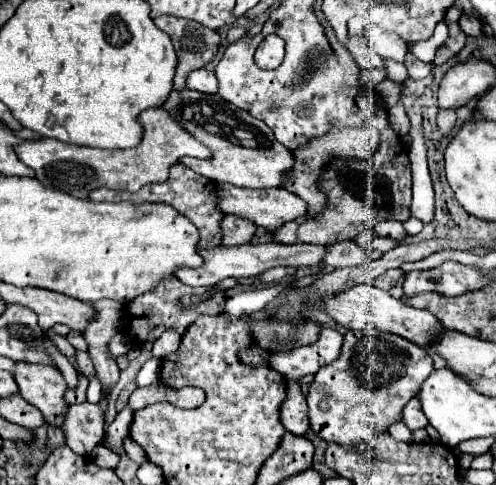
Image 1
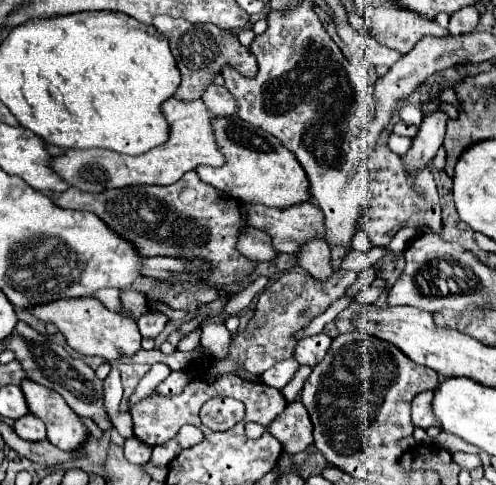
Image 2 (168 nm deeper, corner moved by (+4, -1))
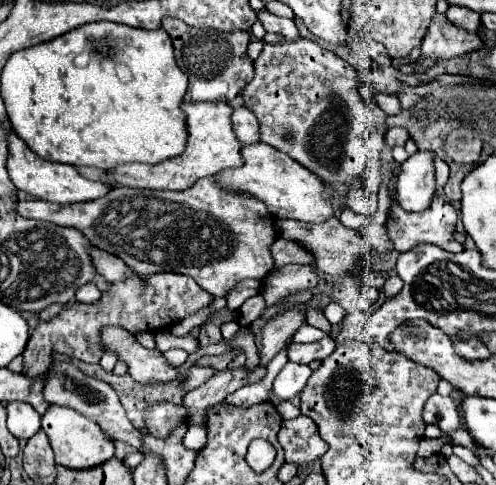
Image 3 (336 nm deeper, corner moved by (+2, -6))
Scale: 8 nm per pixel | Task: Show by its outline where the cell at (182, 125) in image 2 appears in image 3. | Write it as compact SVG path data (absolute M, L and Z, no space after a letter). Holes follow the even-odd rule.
M196 102L196 104L182 104L184 114L188 116L188 144L182 156L170 158L164 164L148 166L148 164L122 164L108 172L118 186L132 186L132 188L148 188L148 190L186 190L196 184L196 180L214 176L226 168L238 168L244 164L240 154L240 140L236 138L230 116L234 108L228 102Z

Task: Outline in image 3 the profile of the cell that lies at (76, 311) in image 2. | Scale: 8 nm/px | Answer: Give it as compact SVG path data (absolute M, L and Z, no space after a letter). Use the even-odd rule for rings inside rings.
M108 326L102 330L102 342L106 350L118 352L118 358L124 360L130 368L130 376L140 384L158 384L178 380L178 368L168 364L162 352L148 350L138 344L138 340L124 332L122 328Z

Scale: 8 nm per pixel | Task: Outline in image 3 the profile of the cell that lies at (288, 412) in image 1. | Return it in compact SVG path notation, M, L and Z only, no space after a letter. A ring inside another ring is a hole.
M308 416L282 422L278 440L286 452L286 462L298 466L322 458L328 450L328 444L320 438L316 424Z

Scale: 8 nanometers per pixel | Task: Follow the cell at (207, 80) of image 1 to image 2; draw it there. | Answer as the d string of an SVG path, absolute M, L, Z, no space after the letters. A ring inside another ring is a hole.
M210 83L204 89L202 101L204 101L204 105L208 107L208 111L212 115L220 115L220 117L236 115L236 101L234 101L234 97L224 87L220 87L216 83Z

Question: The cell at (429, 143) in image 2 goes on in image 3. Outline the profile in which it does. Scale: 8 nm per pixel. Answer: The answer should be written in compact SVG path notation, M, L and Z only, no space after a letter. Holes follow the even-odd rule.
M416 152L400 168L396 184L396 202L406 212L422 212L430 208L432 196L436 192L432 158L432 152Z

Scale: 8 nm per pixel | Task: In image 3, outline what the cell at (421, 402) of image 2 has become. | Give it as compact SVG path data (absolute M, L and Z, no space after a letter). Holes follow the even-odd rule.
M432 394L424 406L424 422L426 424L436 424L440 426L442 432L450 434L454 444L460 444L464 448L476 450L470 434L466 434L466 428L460 426L456 404L452 398L444 398L440 394Z

